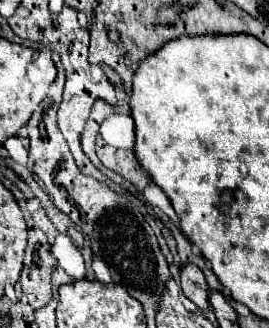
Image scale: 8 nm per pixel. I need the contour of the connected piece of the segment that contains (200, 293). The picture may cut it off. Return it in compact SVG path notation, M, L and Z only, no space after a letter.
M195 264L183 266L183 270L181 270L181 288L183 288L183 294L193 304L197 304L201 310L211 310L209 286L205 282L203 272Z

